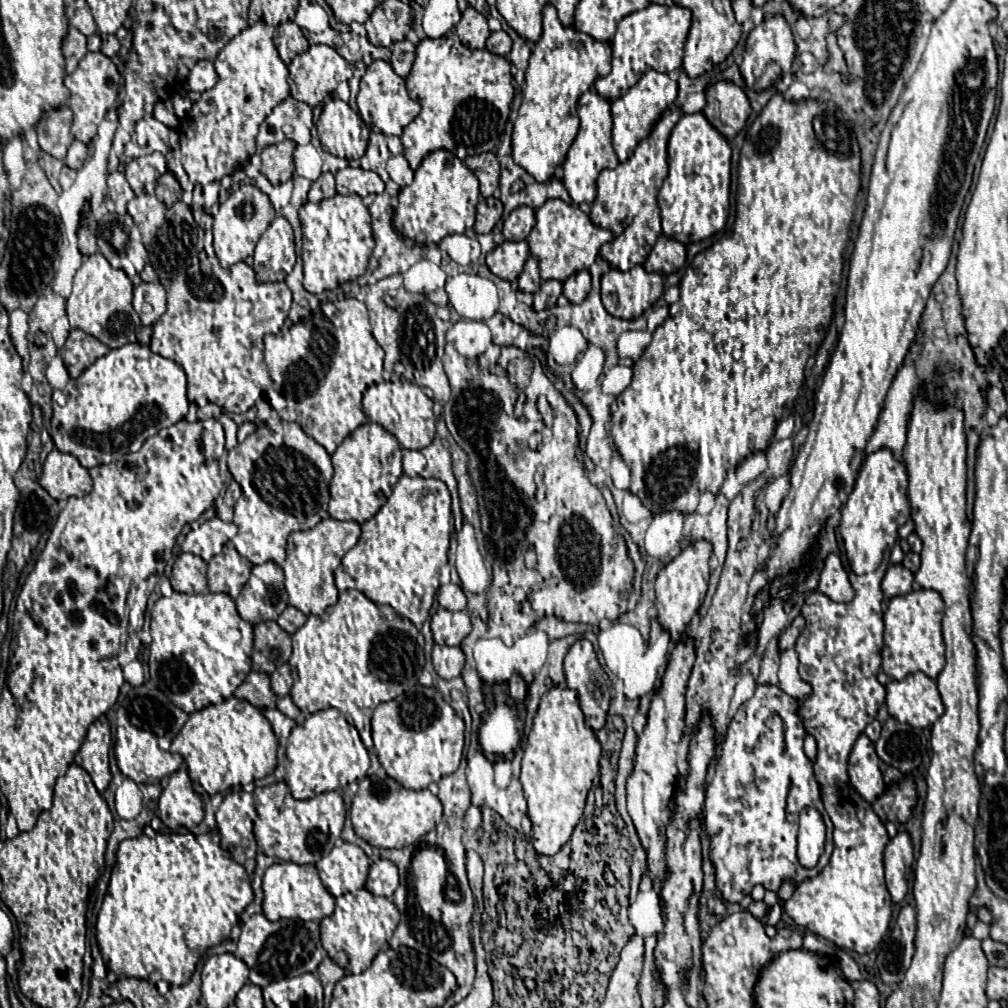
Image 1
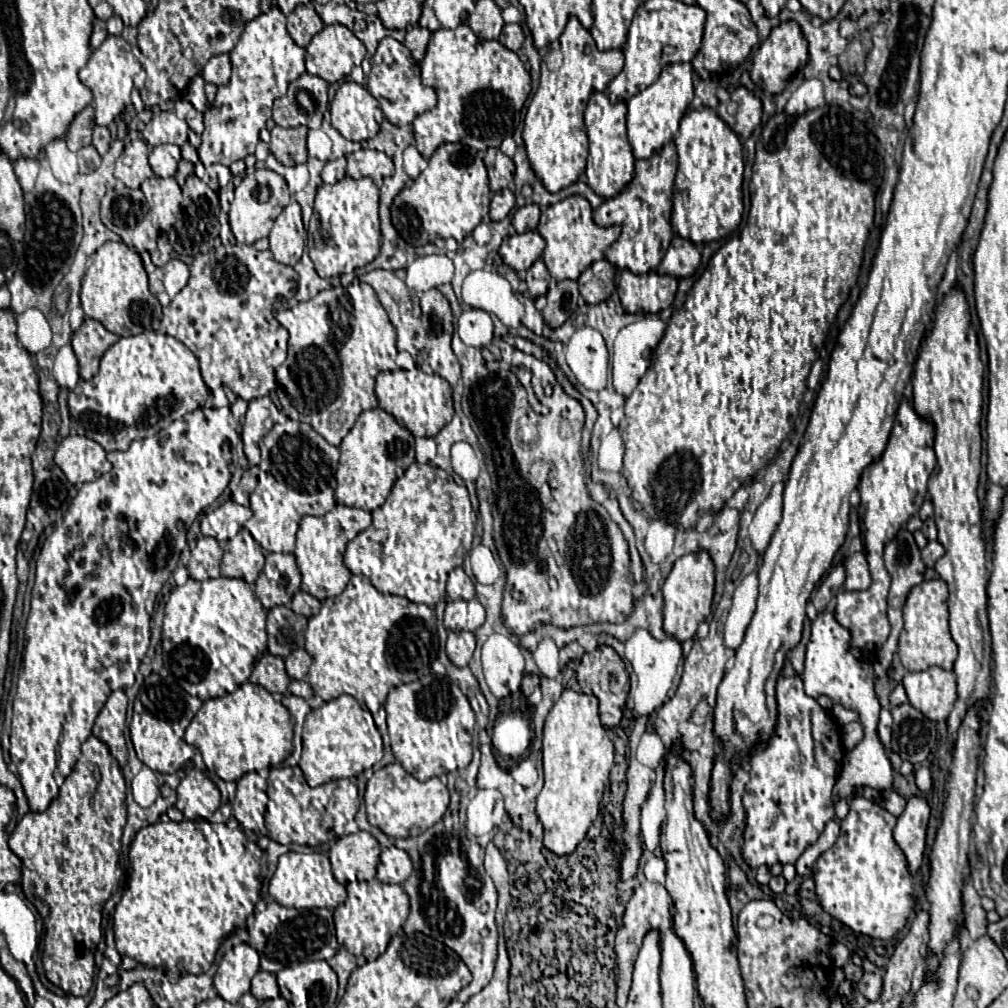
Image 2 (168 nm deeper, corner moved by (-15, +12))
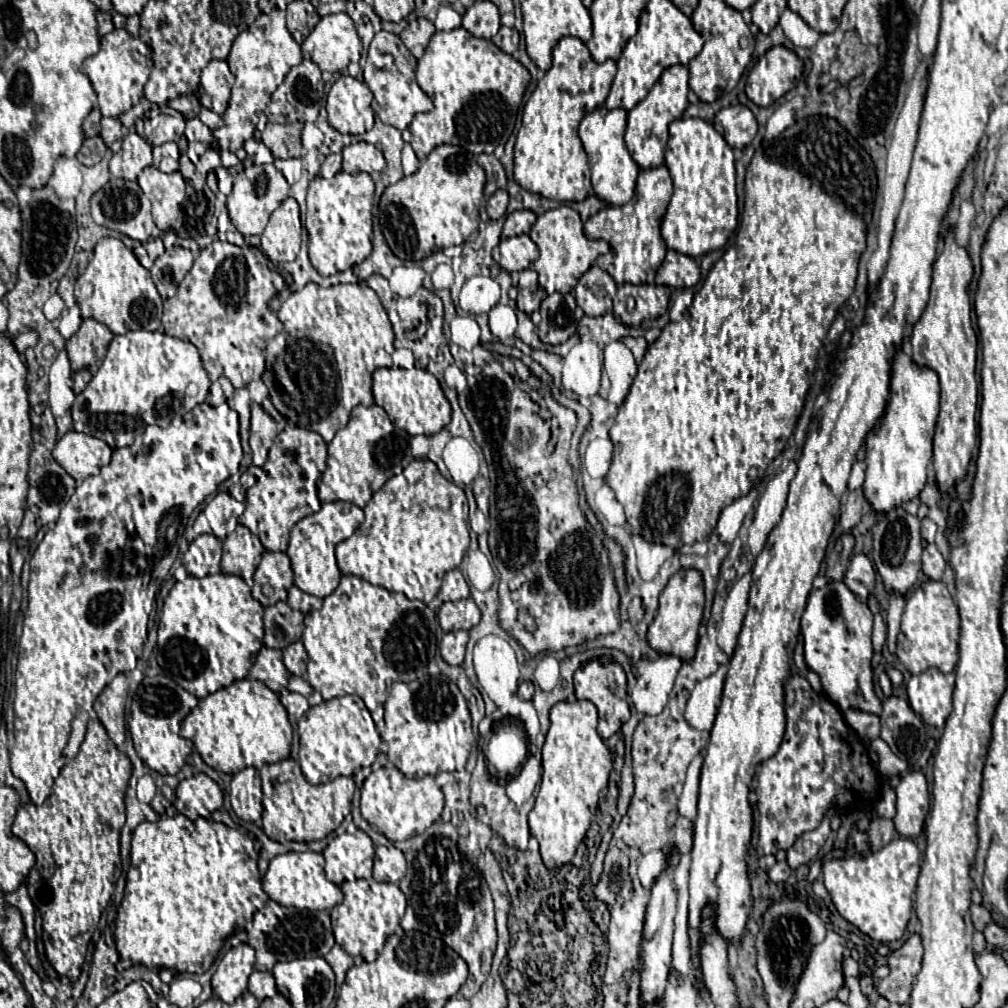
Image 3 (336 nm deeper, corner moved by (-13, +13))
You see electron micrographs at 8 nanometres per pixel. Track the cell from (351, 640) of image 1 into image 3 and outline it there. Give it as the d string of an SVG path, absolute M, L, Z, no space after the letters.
M341 577L339 587L323 599L323 607L305 615L305 631L303 645L309 653L307 663L307 681L315 691L323 695L323 699L341 697L343 693L359 695L365 701L377 730L381 732L385 726L384 707L389 689L395 681L413 681L419 679L427 669L427 651L435 649L435 613L423 601L411 601L401 593L391 593L383 587L375 587L359 577Z

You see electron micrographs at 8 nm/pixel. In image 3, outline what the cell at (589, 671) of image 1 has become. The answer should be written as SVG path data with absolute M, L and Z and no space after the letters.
M609 657L589 661L581 665L575 671L575 697L577 699L587 699L591 701L597 711L599 711L599 735L603 741L607 741L613 733L621 729L621 725L629 719L629 701L627 701L627 681L625 681L625 671L613 663Z

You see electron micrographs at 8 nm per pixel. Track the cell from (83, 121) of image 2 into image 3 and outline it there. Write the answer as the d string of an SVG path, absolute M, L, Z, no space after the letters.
M97 107L87 115L87 119L83 123L83 129L85 129L85 137L99 135L99 131L101 131L101 113L99 113Z

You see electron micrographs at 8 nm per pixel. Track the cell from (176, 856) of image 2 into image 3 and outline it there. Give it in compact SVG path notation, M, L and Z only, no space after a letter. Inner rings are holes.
M163 814L158 821L154 823L141 823L135 833L133 833L133 839L131 839L130 850L130 867L126 876L125 895L123 895L123 901L121 901L121 907L119 907L119 913L117 913L117 919L115 919L115 945L117 945L117 951L121 955L121 959L131 959L133 963L139 963L139 965L145 965L149 969L173 969L177 973L205 973L215 957L219 955L219 949L223 945L223 941L237 929L241 929L245 924L253 918L253 914L261 910L267 903L267 895L262 889L262 878L259 875L259 869L257 869L257 851L254 847L253 840L242 830L233 829L227 827L223 823L211 821L199 817L195 821L187 819L185 815L175 815L175 817L168 817ZM231 897L237 899L239 903L239 919L237 919L237 913L235 909L231 907Z

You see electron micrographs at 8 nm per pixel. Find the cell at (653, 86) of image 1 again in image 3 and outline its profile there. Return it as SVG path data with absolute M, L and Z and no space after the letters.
M673 65L669 67L659 81L653 85L653 89L649 91L649 95L637 103L635 109L629 111L629 119L627 119L627 133L625 133L625 145L629 155L633 157L633 161L641 167L641 169L649 169L649 167L659 167L663 163L663 155L665 155L665 145L667 145L667 127L673 119L679 119L683 115L683 111L687 109L689 101L689 71L685 65Z

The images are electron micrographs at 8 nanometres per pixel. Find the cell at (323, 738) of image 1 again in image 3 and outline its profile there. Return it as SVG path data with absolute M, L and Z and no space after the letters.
M347 694L343 697L335 697L331 701L323 701L321 705L311 707L301 717L301 721L299 721L299 765L301 765L303 775L309 783L317 785L317 783L327 783L327 781L331 781L339 775L353 775L358 769L369 767L375 761L379 753L379 747L382 746L382 739L376 730L371 713L367 712L369 710L363 703L363 700L357 695Z

